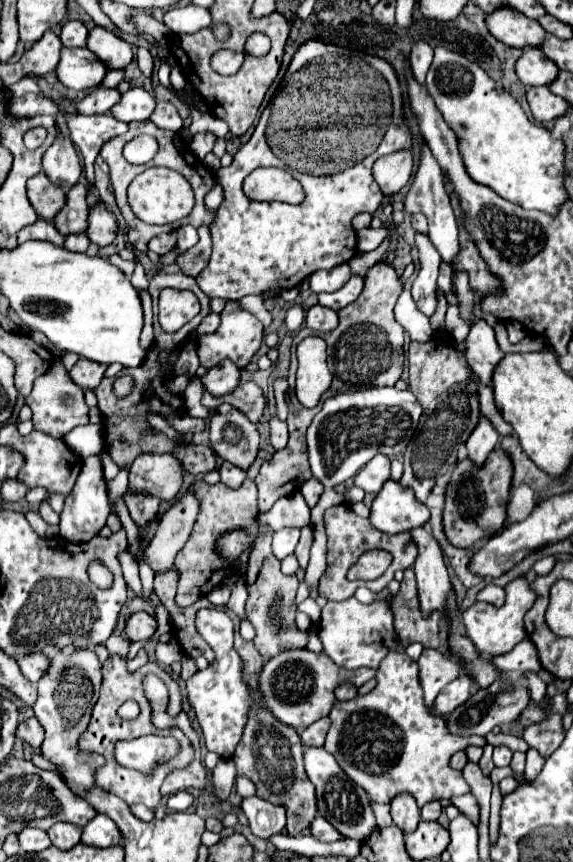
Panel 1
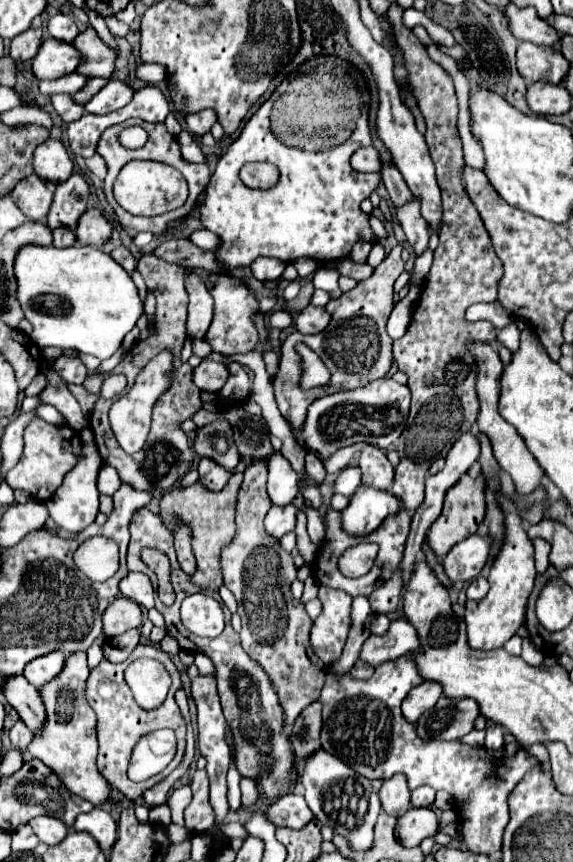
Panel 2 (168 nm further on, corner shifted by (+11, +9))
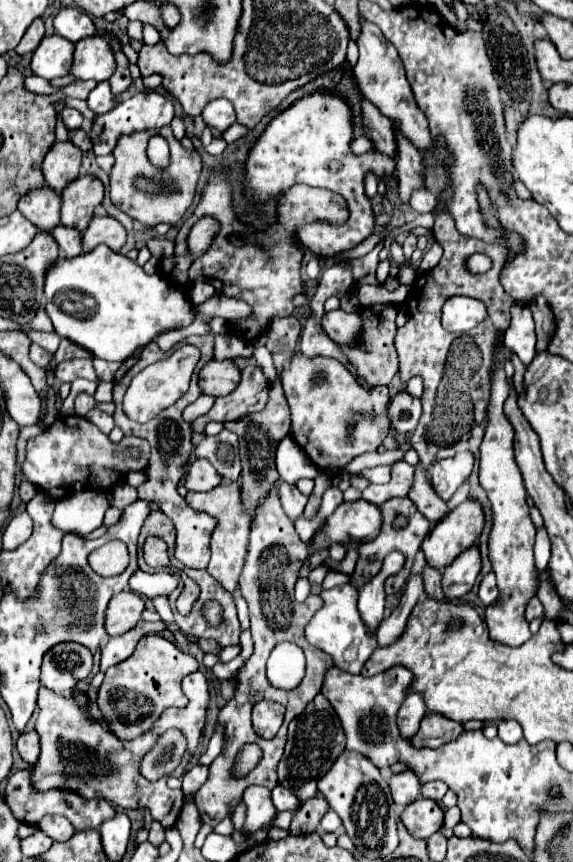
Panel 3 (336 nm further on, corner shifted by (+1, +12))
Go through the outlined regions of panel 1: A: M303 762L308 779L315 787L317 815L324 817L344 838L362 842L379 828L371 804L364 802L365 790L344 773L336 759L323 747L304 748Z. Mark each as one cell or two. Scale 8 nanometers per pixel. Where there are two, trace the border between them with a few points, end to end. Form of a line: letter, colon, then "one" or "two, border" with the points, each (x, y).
A: one

